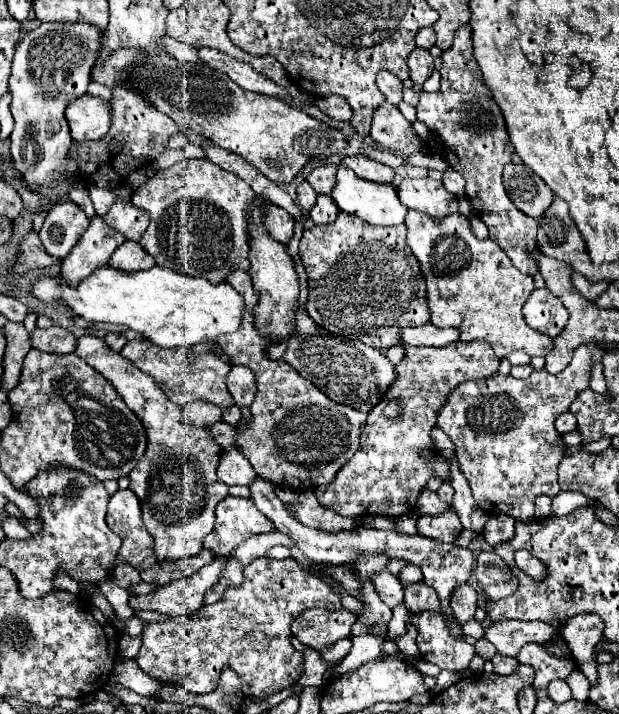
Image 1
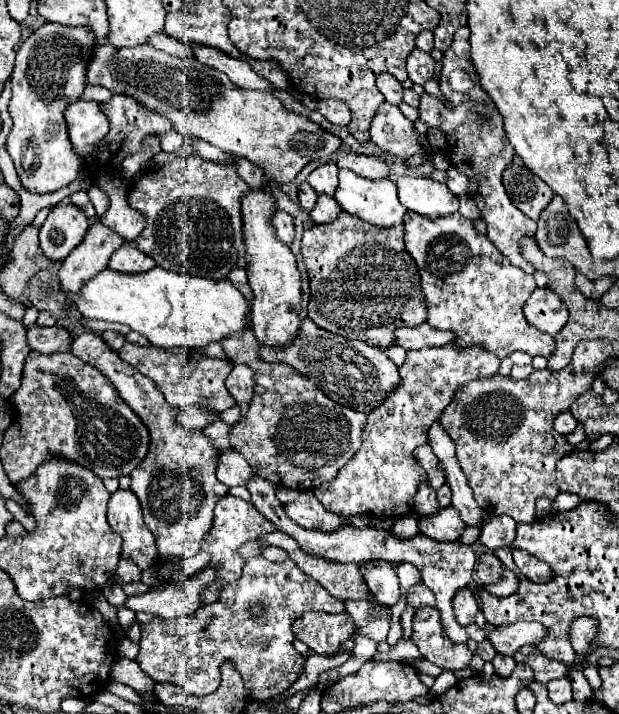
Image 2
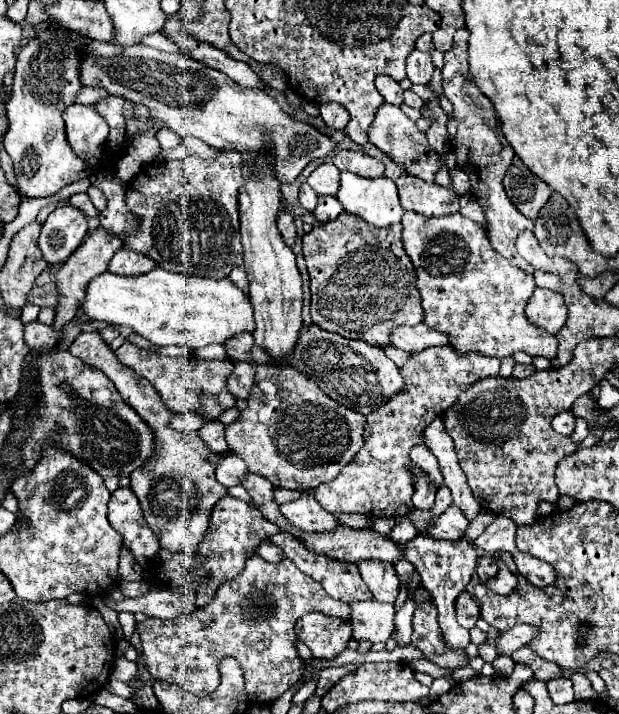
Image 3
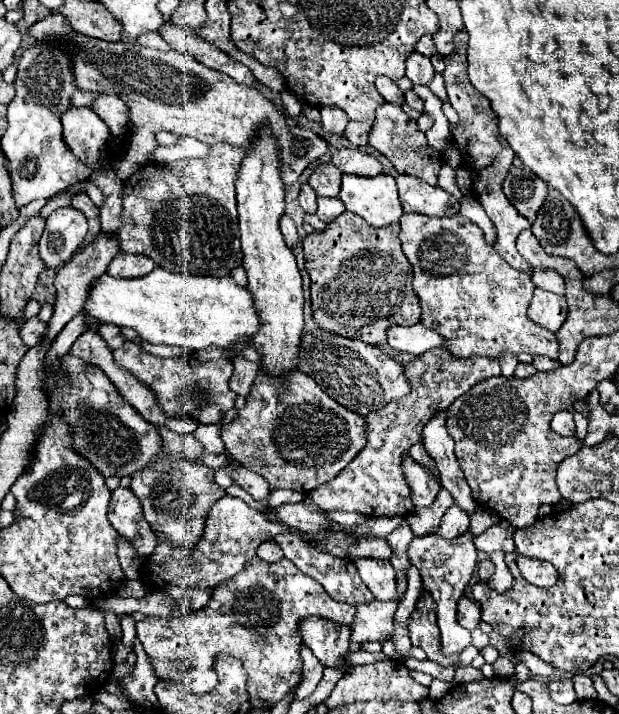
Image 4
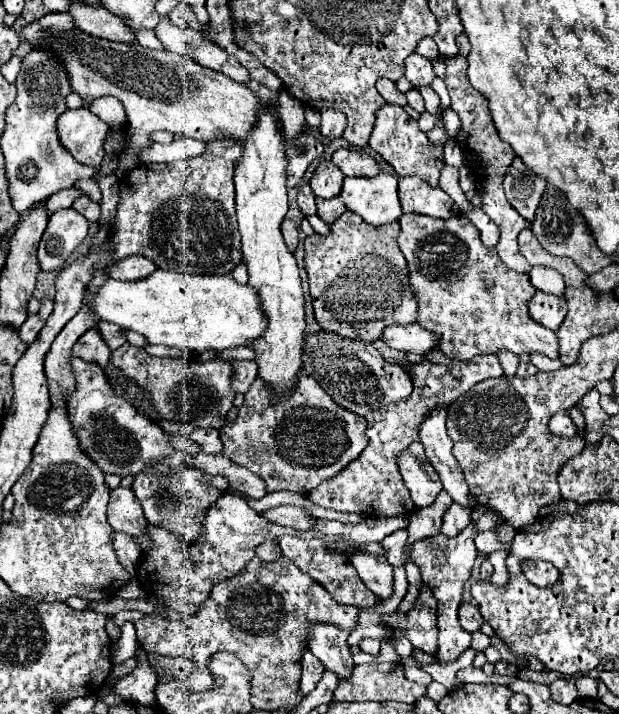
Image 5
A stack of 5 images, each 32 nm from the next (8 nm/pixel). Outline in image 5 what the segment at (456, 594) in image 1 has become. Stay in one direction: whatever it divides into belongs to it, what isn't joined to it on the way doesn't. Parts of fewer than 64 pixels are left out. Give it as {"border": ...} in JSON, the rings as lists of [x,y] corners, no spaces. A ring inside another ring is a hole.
{"border":[[[462,602],[460,608],[458,608],[458,618],[460,618],[460,624],[468,630],[468,632],[476,632],[480,630],[482,626],[482,616],[480,616],[480,610],[474,606],[474,604],[468,604],[468,602]]]}

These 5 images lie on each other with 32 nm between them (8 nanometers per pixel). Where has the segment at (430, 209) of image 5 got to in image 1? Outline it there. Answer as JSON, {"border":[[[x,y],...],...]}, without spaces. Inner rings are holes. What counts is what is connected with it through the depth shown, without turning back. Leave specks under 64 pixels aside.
{"border":[[[404,178],[396,186],[400,202],[412,210],[426,212],[432,218],[446,218],[458,212],[458,200],[442,182],[432,178]]]}

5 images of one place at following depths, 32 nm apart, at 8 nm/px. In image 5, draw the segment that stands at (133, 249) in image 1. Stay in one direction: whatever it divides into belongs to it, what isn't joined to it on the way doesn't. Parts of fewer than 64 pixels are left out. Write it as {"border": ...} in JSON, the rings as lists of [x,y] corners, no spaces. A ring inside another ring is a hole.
{"border":[[[128,256],[112,264],[108,276],[116,280],[140,280],[150,276],[156,270],[156,264],[144,256]]]}

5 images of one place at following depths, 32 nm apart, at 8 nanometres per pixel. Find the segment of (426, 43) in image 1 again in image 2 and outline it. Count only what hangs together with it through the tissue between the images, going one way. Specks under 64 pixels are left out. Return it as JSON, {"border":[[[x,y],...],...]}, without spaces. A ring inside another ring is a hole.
{"border":[[[424,30],[416,36],[416,46],[424,52],[430,52],[434,48],[434,34],[430,30]]]}

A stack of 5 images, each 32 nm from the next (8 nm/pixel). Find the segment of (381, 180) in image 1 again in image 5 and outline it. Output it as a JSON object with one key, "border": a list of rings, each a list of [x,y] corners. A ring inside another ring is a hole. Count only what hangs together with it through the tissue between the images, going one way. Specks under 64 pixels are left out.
{"border":[[[340,148],[332,154],[332,162],[342,170],[344,176],[376,176],[380,174],[378,162],[356,148]]]}

